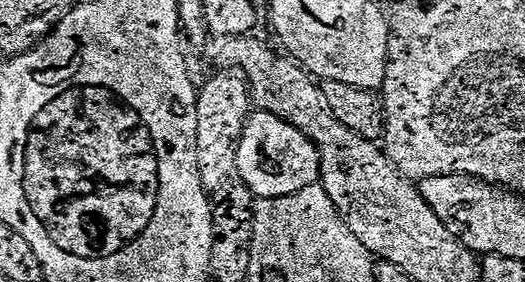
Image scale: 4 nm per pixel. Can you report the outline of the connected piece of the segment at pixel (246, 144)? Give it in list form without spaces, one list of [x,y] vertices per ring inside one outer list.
[[[255,111],[248,117],[239,140],[235,172],[238,180],[249,186],[256,198],[291,197],[313,184],[312,178],[307,177],[306,163],[299,157],[315,152],[315,144],[304,133],[297,131],[297,127],[285,123],[272,113]]]

